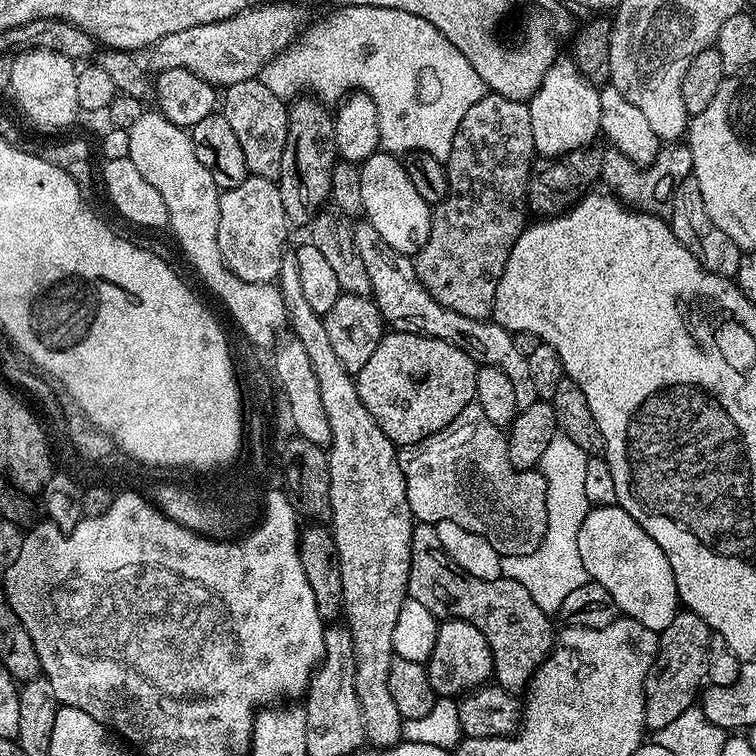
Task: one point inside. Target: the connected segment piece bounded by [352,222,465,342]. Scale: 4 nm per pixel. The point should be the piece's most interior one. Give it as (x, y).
(398, 292)

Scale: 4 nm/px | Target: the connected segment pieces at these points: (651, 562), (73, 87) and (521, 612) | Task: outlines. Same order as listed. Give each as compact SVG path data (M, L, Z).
M606 504L589 510L582 530L578 530L578 555L582 557L582 566L586 566L589 581L606 586L617 609L623 615L625 612L628 620L642 622L642 626L657 634L674 622L678 611L674 570L670 570L662 546L658 546L624 508Z
M30 50L19 53L12 60L10 92L16 95L16 104L40 128L68 128L81 115L78 106L77 65L54 50Z
M417 523L412 529L412 557L410 558L410 578L408 579L408 594L411 599L422 602L426 610L430 610L438 618L447 614L449 617L465 620L478 630L486 638L492 655L492 675L495 683L513 694L520 694L527 689L532 682L532 675L540 669L547 656L552 654L554 639L552 640L552 624L549 613L543 612L530 598L530 590L522 586L522 582L513 580L483 580L466 576L460 571L460 567L442 550L442 542L436 537L436 525Z

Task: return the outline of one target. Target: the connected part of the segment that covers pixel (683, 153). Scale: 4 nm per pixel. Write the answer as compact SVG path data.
M665 143L654 158L654 162L647 166L630 162L626 154L611 146L605 147L603 153L600 180L607 191L611 192L621 204L635 211L661 218L671 217L674 190L678 190L681 182L692 175L692 151L688 149L687 143Z

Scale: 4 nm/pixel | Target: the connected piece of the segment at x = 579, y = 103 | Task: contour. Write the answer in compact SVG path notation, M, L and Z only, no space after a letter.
M557 59L550 66L546 78L542 80L542 86L538 88L531 100L527 101L530 110L530 127L534 130L534 146L541 157L551 158L565 156L567 152L577 152L580 148L589 147L595 136L601 135L600 131L600 88L591 84L588 77L582 75L576 69L571 59Z

